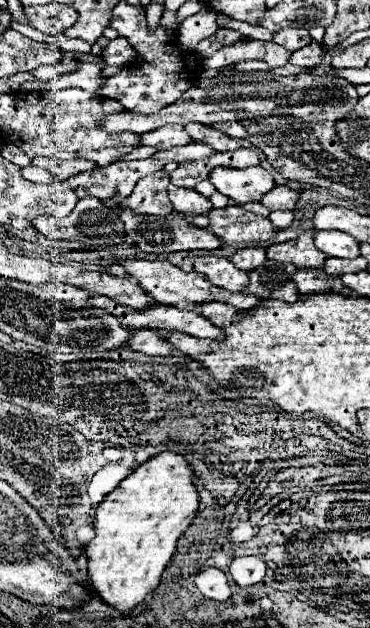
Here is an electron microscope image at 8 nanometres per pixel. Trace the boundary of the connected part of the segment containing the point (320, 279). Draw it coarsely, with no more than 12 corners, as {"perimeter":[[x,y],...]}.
{"perimeter":[[297,269],[293,283],[299,293],[351,291],[339,277],[323,269]]}

